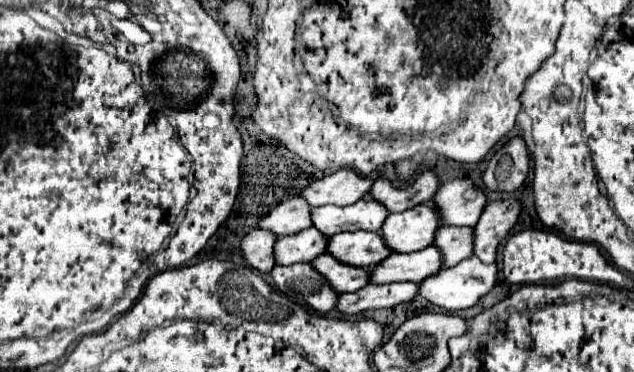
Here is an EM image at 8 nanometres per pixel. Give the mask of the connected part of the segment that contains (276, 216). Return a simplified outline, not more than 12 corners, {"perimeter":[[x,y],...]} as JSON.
{"perimeter":[[299,197],[275,205],[257,229],[277,237],[311,227],[311,207]]}

